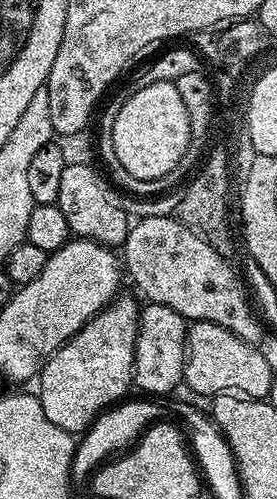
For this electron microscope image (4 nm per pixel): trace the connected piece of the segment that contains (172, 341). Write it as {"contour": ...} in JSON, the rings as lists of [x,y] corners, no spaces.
{"contour":[[[146,302],[138,315],[138,339],[134,349],[135,387],[147,390],[147,395],[166,394],[174,390],[183,381],[186,372],[186,336],[187,319],[164,304]]]}

